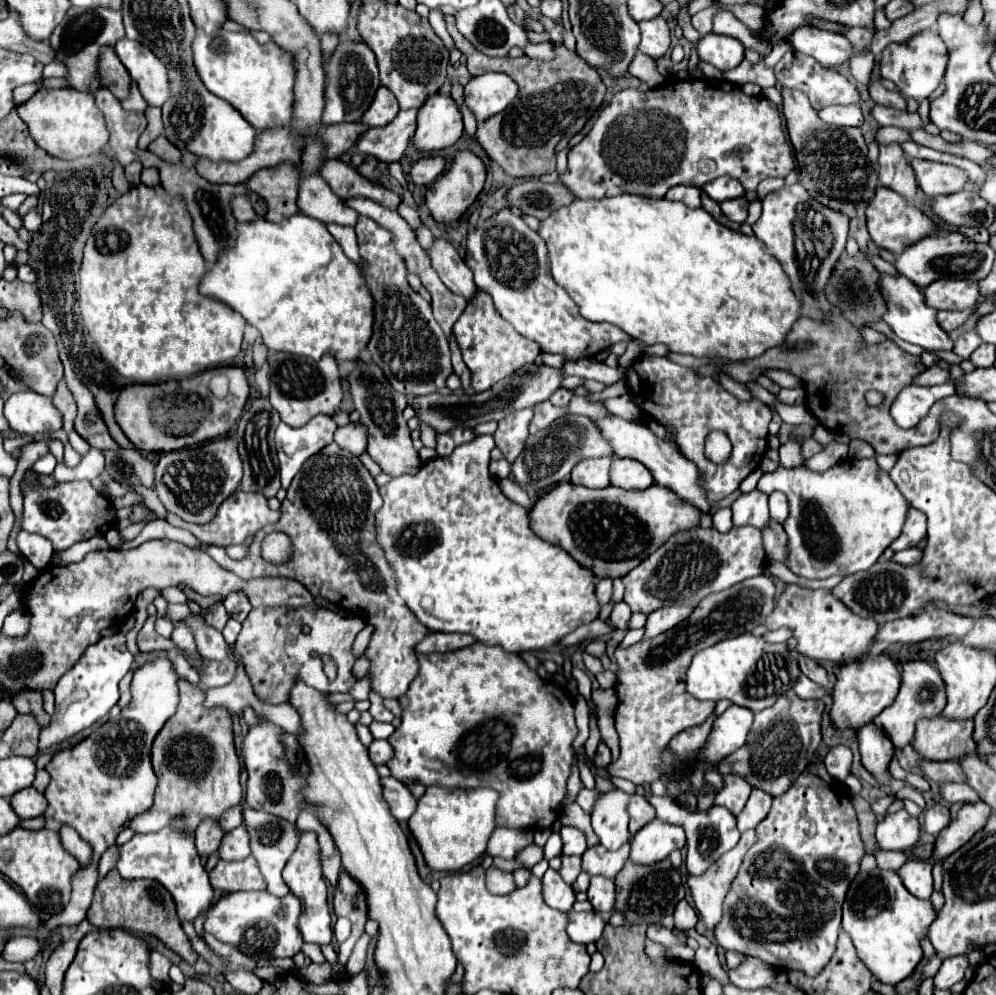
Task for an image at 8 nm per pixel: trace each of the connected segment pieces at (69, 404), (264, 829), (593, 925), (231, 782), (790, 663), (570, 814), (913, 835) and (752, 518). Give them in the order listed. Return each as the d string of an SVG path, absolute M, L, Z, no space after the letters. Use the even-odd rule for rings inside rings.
M61 381L53 399L53 405L59 409L59 413L63 415L63 429L69 433L73 429L73 419L77 415L77 407L75 407L75 399L69 393L69 389L65 387L65 383Z
M245 805L243 809L243 825L251 837L251 855L257 859L259 863L259 869L267 881L267 891L273 893L273 895L287 895L289 893L289 887L283 883L281 879L281 871L287 863L287 859L295 853L295 847L299 845L299 835L301 835L301 829L287 821L287 819L279 819L275 815L267 815L263 811L255 811L251 807Z
M589 911L589 913L569 913L569 923L567 923L567 935L575 943L595 943L601 939L605 921L601 919L599 913Z
M179 679L177 713L157 733L151 749L153 771L159 779L153 807L137 815L129 827L135 833L151 833L161 827L193 833L203 819L219 821L221 815L243 801L241 763L233 745L231 717L225 709L205 709L203 691Z
M743 633L733 639L719 641L693 657L687 669L687 693L701 701L729 699L735 705L761 711L771 707L777 697L789 691L799 677L799 665L789 655L787 645L767 643L761 637Z
M577 803L563 807L563 811L559 815L559 821L561 821L561 825L573 825L573 827L579 827L581 831L585 831L587 845L589 847L595 847L599 843L597 837L595 837L595 833L593 833L593 829L591 829L591 823L589 823L587 813L581 811L581 807Z
M905 809L893 815L885 815L885 819L877 825L875 839L881 849L905 851L907 847L915 845L921 839L919 821L911 817Z
M761 491L743 493L733 505L733 525L751 525L757 529L767 527L769 523L769 507L767 507L767 495Z

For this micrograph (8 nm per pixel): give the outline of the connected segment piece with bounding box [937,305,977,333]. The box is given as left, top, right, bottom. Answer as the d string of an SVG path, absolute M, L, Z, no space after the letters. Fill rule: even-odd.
M975 305L973 309L969 309L969 311L967 311L967 309L965 309L965 311L939 311L939 313L937 313L937 323L949 333L949 331L961 327L975 309L977 309L977 305Z

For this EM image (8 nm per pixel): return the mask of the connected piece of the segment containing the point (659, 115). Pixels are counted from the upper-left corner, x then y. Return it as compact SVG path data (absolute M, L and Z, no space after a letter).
M685 79L685 81L665 83L665 85L659 85L659 87L649 89L649 91L623 89L619 93L615 93L611 103L607 107L603 107L603 111L599 113L599 117L597 117L593 129L587 133L587 137L569 151L569 167L563 175L559 175L559 181L569 189L569 193L573 193L575 199L603 199L603 197L613 197L613 195L621 195L621 193L635 193L635 195L645 195L645 197L653 197L653 199L663 199L665 193L675 185L701 187L701 185L709 183L711 179L717 179L723 175L737 179L745 187L745 191L757 191L757 185L763 179L787 177L787 173L791 169L793 169L793 151L791 151L791 143L787 143L787 137L783 131L783 121L781 121L781 115L779 115L779 109L775 103L771 103L763 95L755 95L755 97L745 95L739 85L733 85L733 83L723 81L723 79L721 81Z

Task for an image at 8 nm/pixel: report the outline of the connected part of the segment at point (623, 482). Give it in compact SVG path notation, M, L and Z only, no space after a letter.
M615 459L611 467L611 485L621 489L647 489L653 483L651 471L635 459Z

